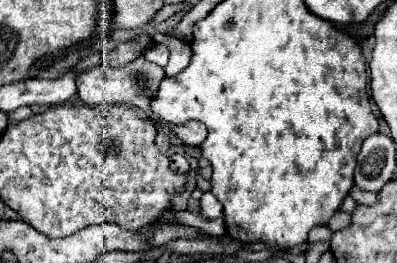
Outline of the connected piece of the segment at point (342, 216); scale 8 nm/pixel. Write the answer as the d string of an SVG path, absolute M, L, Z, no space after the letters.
M336 211L336 215L328 221L328 229L330 229L330 231L340 231L340 229L346 229L346 227L350 225L350 219L352 219L352 215L350 215L350 213Z

